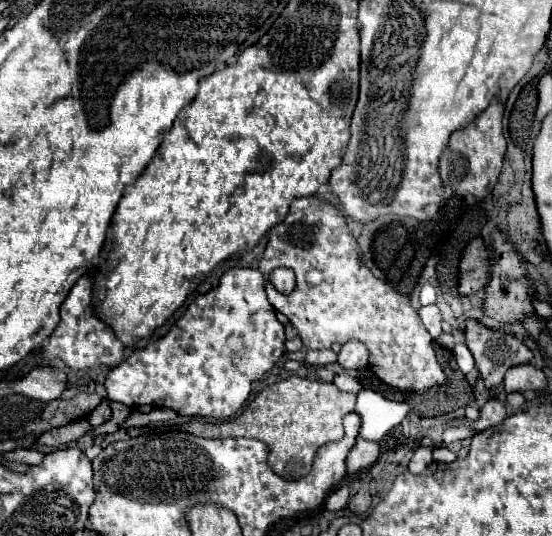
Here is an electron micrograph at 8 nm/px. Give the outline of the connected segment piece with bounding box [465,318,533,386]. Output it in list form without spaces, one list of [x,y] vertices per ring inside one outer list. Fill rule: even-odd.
[[[467,320],[465,326],[467,348],[475,358],[475,366],[487,386],[501,384],[505,372],[511,366],[527,364],[533,354],[513,334],[491,330],[479,320]]]

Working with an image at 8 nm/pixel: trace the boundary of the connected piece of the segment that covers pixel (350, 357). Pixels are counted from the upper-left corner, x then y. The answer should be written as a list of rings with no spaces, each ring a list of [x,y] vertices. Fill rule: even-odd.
[[[347,342],[341,346],[341,352],[337,354],[337,364],[345,370],[361,370],[367,366],[369,352],[361,342]]]

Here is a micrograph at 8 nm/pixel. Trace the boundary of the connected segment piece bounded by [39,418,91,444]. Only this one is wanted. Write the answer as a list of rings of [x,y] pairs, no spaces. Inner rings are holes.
[[[83,418],[83,420],[69,422],[67,426],[61,426],[61,428],[57,428],[57,430],[43,432],[39,444],[69,444],[69,442],[81,438],[81,436],[89,430],[89,426],[91,426],[91,424],[89,424],[85,418]]]

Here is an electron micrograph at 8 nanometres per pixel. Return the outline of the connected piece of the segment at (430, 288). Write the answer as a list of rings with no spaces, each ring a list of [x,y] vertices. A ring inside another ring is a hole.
[[[431,282],[423,284],[419,298],[421,298],[421,304],[423,304],[423,306],[435,304],[435,300],[437,300],[437,284],[431,284]]]

